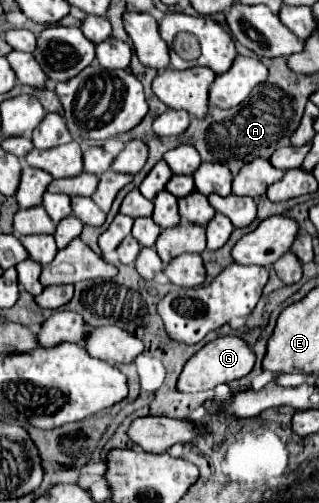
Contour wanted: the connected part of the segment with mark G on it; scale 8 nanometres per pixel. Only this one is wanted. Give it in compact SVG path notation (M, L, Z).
M226 335L226 337L218 337L210 343L206 343L186 365L184 371L178 379L178 391L184 393L196 393L196 391L208 391L214 389L218 383L230 383L234 379L242 379L244 375L248 375L254 367L256 355L250 349L250 345L236 335Z

